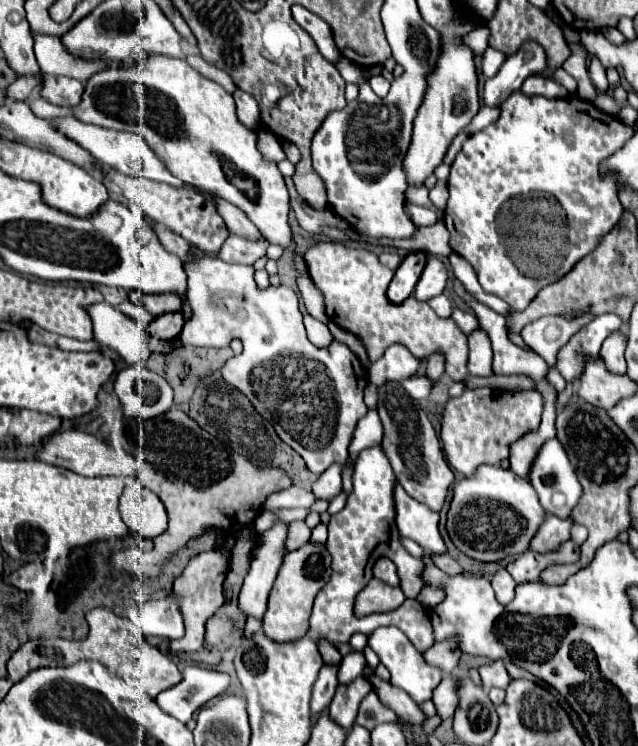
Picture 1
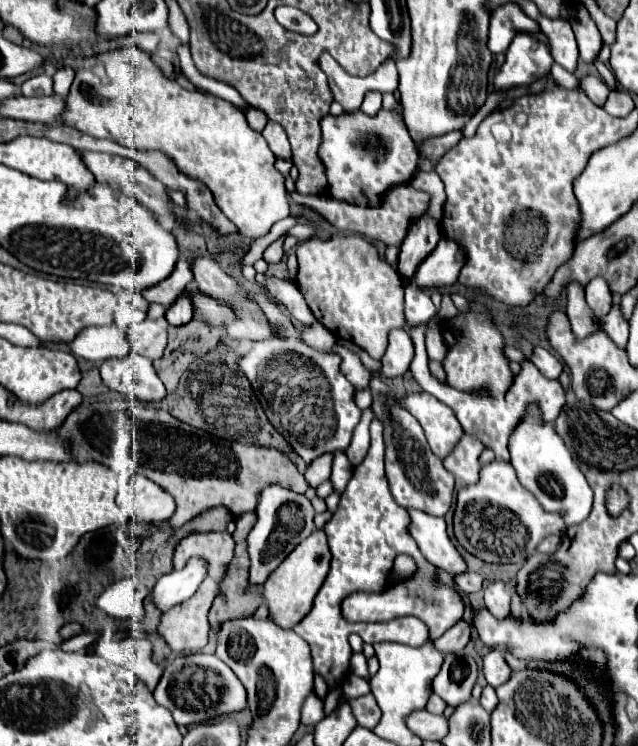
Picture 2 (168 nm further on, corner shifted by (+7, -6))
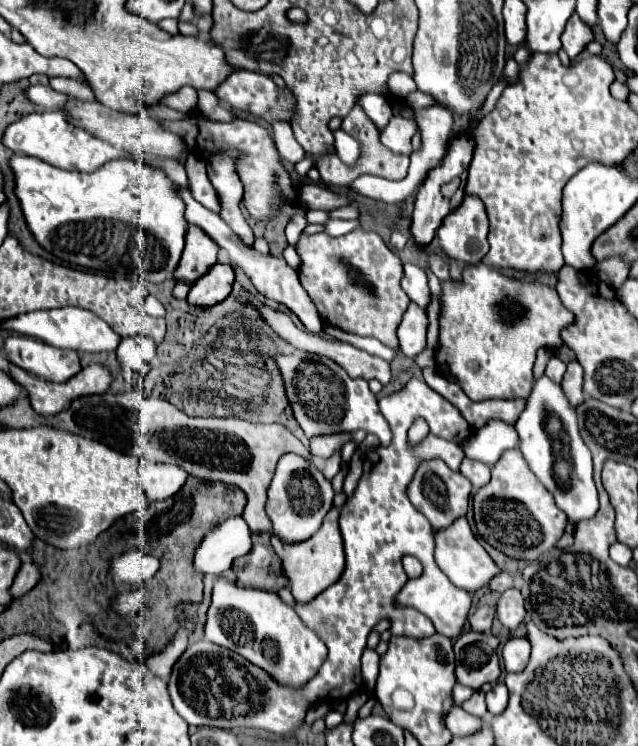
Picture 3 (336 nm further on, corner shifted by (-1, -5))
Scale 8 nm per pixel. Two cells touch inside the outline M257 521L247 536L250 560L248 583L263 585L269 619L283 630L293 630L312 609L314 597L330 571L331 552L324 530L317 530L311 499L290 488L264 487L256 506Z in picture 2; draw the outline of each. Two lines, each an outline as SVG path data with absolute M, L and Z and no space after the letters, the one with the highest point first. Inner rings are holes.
M277 485L264 487L259 495L255 513L257 514L256 524L247 536L247 551L250 560L248 583L251 583L253 587L266 583L268 577L287 558L288 554L316 530L311 499L287 487Z
M314 530L308 538L300 542L293 552L281 562L280 566L263 584L263 598L268 606L269 619L283 630L293 630L297 622L305 618L312 609L314 597L330 571L331 552L324 530Z

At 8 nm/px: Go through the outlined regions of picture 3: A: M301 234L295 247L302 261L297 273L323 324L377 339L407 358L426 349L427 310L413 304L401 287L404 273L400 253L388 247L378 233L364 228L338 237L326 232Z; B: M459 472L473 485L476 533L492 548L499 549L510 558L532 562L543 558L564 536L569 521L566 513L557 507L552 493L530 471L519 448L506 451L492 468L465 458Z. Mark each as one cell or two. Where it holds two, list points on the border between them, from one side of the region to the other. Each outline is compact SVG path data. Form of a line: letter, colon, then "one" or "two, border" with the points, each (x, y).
A: two, border (411, 302), (396, 329), (399, 341), (398, 350)
B: two, border (491, 468), (489, 481), (474, 493)

